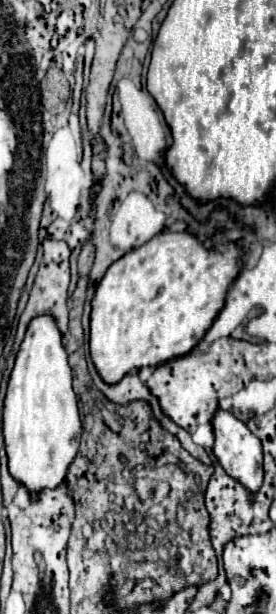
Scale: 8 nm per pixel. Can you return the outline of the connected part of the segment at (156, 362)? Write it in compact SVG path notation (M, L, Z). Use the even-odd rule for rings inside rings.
M167 230L113 262L97 284L91 300L89 352L101 380L105 384L117 384L117 380L131 370L161 366L171 358L189 354L225 304L225 294L239 272L237 256L239 248L233 242L225 242L221 236L215 236L213 248L205 250L195 236Z

